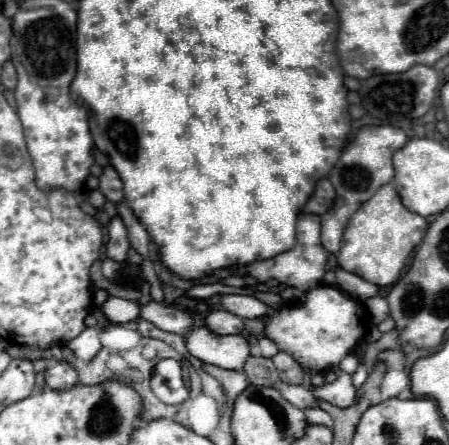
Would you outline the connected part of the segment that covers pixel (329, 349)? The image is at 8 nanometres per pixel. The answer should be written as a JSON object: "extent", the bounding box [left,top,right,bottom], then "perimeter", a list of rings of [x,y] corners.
{"extent":[265,285,367,373],"perimeter":[[[319,285],[313,291],[307,291],[303,303],[299,303],[295,307],[281,307],[281,309],[277,309],[269,317],[269,323],[265,327],[265,337],[275,341],[281,351],[293,355],[293,359],[297,359],[297,363],[301,363],[303,371],[323,373],[329,367],[337,367],[345,359],[345,355],[355,351],[355,347],[361,343],[361,339],[365,335],[365,327],[367,327],[367,311],[365,311],[361,301],[349,297],[339,287]]]}

